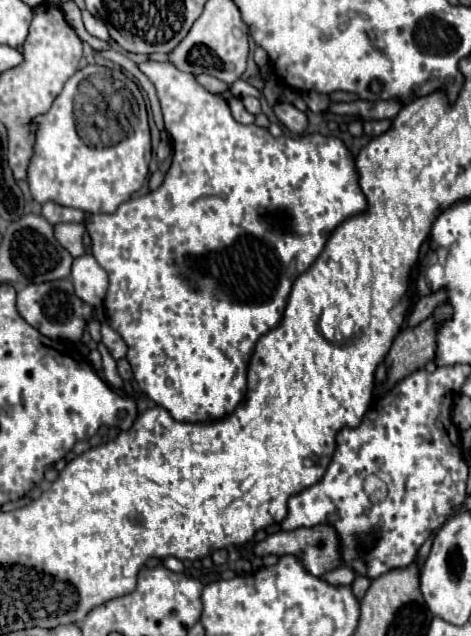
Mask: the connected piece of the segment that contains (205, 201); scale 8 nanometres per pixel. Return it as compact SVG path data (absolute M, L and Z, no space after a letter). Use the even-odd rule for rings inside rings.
M143 62L139 64L141 72L153 82L163 118L165 118L165 128L169 130L169 136L173 140L175 156L173 164L165 174L165 182L155 190L149 192L147 196L131 198L129 202L123 202L113 214L87 214L75 208L65 208L57 206L53 202L47 202L42 206L42 215L51 224L79 222L85 220L87 232L91 236L91 252L99 266L109 274L109 290L105 296L105 310L109 316L109 324L119 336L125 340L129 346L127 360L131 362L135 380L139 388L159 406L171 412L171 416L179 422L207 422L207 420L217 420L223 418L225 414L231 414L233 408L241 402L245 396L245 384L247 384L247 364L253 354L255 342L259 336L263 336L267 330L275 328L281 320L281 314L285 310L285 302L291 290L291 284L295 282L297 274L305 272L321 254L329 234L349 216L361 214L367 210L367 200L357 184L357 172L353 164L353 156L345 148L345 144L339 138L331 136L321 136L321 134L305 134L305 136L279 136L273 138L267 128L259 128L255 124L243 126L233 120L231 110L227 102L205 90L193 74L181 72L177 66L171 62Z

